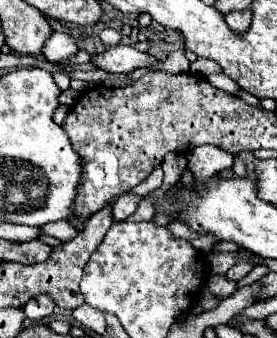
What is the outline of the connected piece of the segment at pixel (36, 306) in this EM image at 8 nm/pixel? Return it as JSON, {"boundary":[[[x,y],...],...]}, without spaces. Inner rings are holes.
{"boundary":[[[37,295],[31,303],[27,303],[27,307],[23,307],[25,315],[31,321],[39,321],[39,319],[51,315],[53,309],[55,309],[55,301],[49,295]]]}

